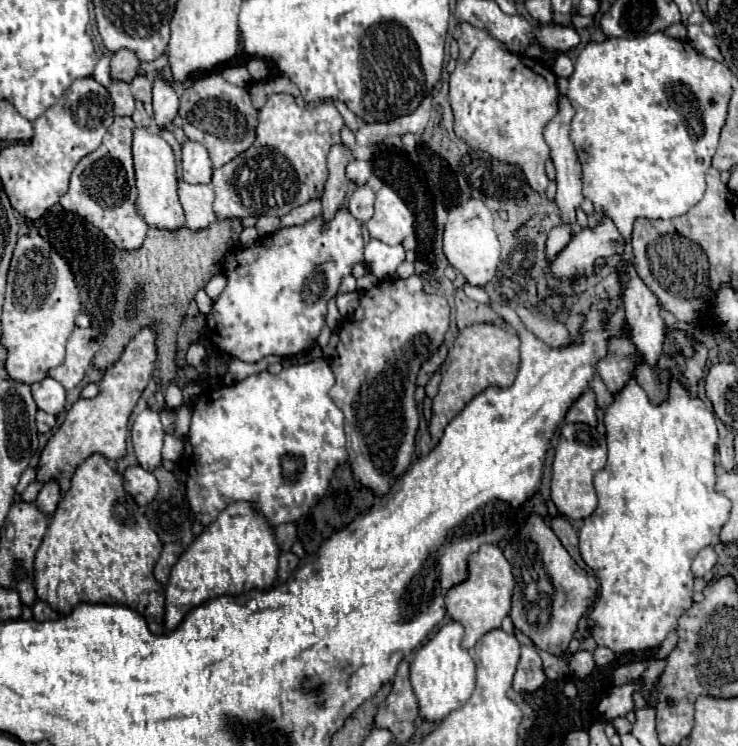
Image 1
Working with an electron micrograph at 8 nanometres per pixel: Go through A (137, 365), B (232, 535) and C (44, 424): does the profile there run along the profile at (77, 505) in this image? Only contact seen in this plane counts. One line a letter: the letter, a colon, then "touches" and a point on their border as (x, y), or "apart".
A: touches (81, 463)
B: touches (164, 608)
C: apart

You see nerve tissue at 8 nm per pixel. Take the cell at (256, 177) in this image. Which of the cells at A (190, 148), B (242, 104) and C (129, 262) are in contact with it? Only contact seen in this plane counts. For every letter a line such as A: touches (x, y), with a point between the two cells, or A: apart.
A: touches (211, 176)
B: touches (247, 148)
C: touches (228, 219)

